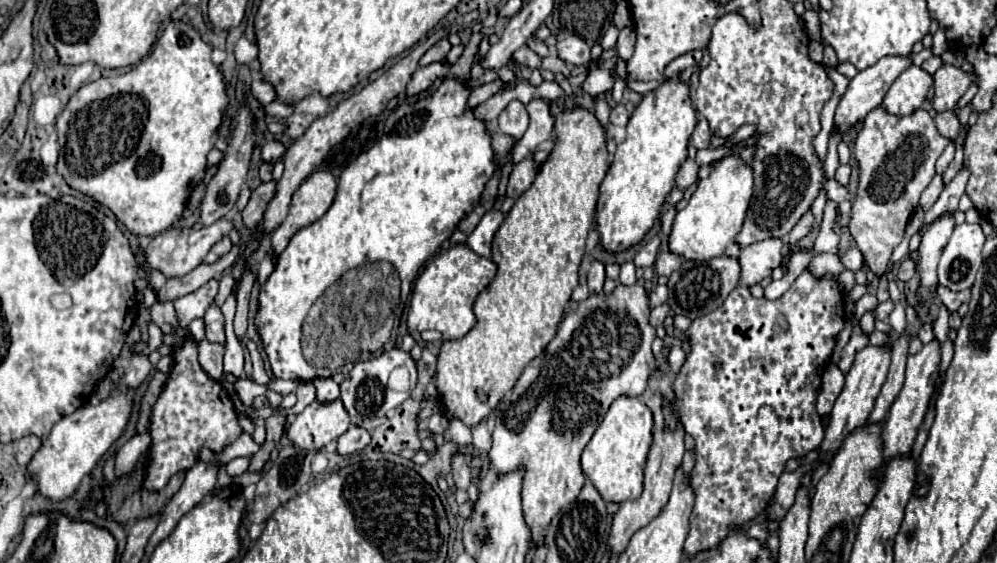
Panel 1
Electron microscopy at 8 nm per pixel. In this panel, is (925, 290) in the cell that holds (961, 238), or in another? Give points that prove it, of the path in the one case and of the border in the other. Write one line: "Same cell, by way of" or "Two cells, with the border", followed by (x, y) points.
Two cells, with the border (938, 283), (939, 260), (956, 225)

